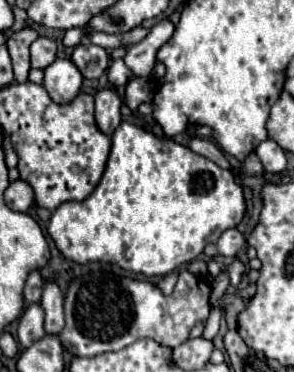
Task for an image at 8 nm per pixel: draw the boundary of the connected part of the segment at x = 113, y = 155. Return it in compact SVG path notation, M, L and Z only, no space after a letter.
M121 122L111 136L107 168L97 188L83 202L63 202L51 214L47 232L59 252L77 264L109 262L135 274L165 276L177 266L197 258L205 244L218 241L221 232L235 228L243 220L243 214L245 198L229 170L219 168L183 144L161 140L135 124Z

